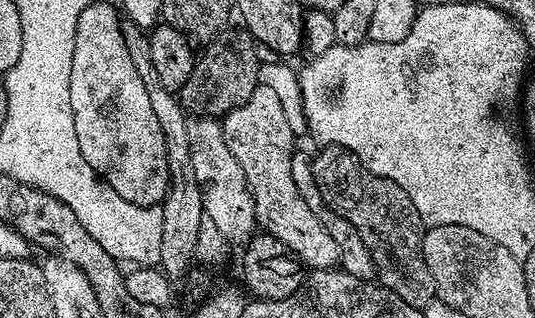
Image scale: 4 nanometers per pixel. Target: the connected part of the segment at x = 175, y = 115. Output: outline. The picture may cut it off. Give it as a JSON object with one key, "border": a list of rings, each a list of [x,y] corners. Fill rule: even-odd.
{"border":[[[125,19],[121,22],[124,45],[139,72],[151,102],[151,108],[157,116],[167,151],[167,163],[170,171],[169,189],[160,206],[163,211],[162,246],[160,247],[159,265],[170,280],[182,280],[190,270],[196,258],[195,244],[199,237],[199,226],[204,217],[202,207],[201,185],[196,182],[195,169],[191,162],[191,147],[187,136],[188,116],[180,100],[172,90],[163,87],[163,83],[152,66],[151,45],[146,30],[141,29],[134,21]]]}

